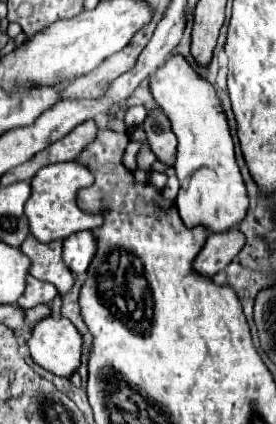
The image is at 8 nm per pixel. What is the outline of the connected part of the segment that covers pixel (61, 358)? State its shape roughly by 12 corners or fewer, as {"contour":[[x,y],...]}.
{"contour":[[61,314],[41,320],[31,358],[61,378],[81,364],[83,336]]}

